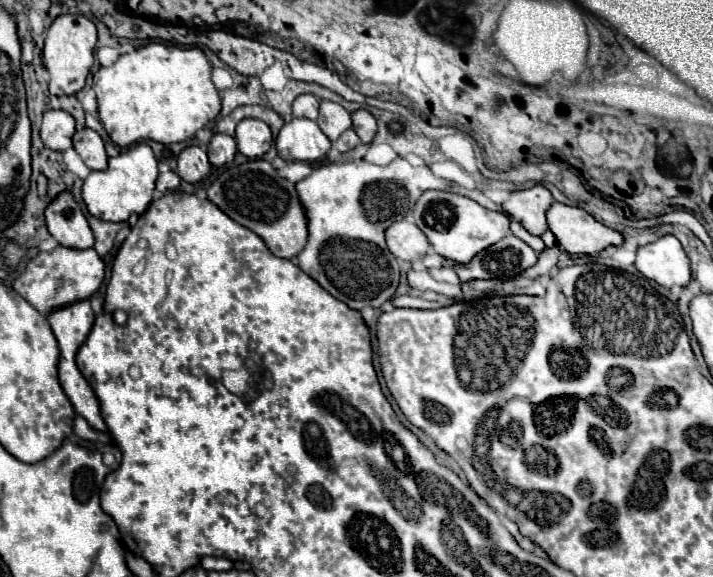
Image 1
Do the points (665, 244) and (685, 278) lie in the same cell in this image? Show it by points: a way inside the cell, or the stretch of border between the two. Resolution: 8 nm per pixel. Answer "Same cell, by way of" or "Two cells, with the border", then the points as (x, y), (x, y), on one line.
Same cell, by way of (676, 261)

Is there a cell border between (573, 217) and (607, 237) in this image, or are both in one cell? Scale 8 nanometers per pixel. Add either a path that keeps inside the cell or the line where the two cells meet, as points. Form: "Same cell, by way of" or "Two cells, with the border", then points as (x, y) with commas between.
Same cell, by way of (588, 229)

